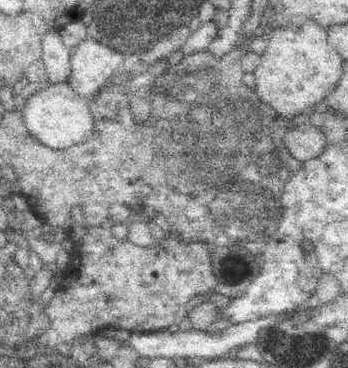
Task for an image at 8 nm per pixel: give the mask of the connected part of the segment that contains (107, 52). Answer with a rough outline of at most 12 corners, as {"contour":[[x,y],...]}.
{"contour":[[96,39],[69,49],[67,81],[94,95],[127,58]]}

